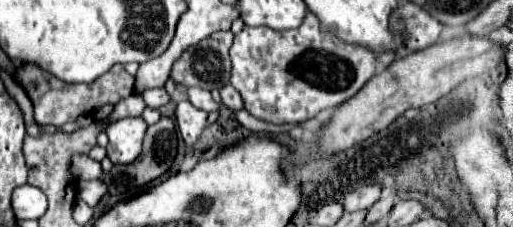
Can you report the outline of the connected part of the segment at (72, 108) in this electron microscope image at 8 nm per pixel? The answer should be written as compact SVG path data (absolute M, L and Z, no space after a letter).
M20 65L20 69L16 71L16 81L30 97L30 101L34 105L36 121L40 125L56 125L56 127L62 127L68 121L76 121L80 115L86 115L86 113L98 109L100 105L118 103L120 99L124 99L132 93L132 85L134 85L134 77L130 73L126 73L124 65L114 65L108 73L104 73L102 77L98 77L96 81L92 81L88 85L84 85L84 83L70 85L34 65Z

